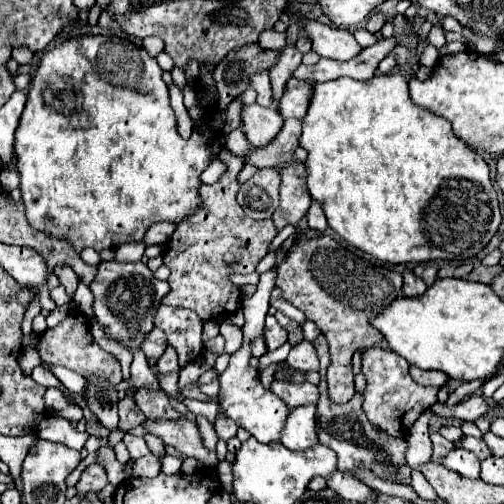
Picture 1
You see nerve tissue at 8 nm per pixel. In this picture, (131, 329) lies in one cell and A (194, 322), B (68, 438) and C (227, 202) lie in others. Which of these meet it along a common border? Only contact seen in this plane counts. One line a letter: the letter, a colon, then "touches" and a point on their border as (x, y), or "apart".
A: touches (155, 314)
B: apart
C: touches (167, 292)

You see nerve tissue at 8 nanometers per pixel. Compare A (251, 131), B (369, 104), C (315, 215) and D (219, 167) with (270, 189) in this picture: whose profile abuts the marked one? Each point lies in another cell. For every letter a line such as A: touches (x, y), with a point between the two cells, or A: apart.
A: apart
B: apart
C: apart
D: apart

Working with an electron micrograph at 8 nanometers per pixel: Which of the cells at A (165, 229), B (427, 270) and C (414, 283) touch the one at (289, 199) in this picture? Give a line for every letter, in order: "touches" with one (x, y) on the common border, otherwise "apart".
A: apart
B: apart
C: apart

